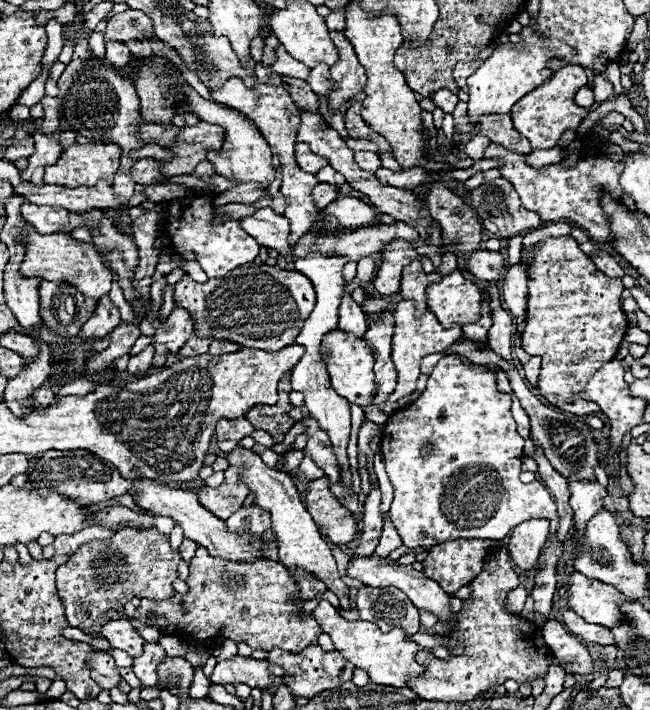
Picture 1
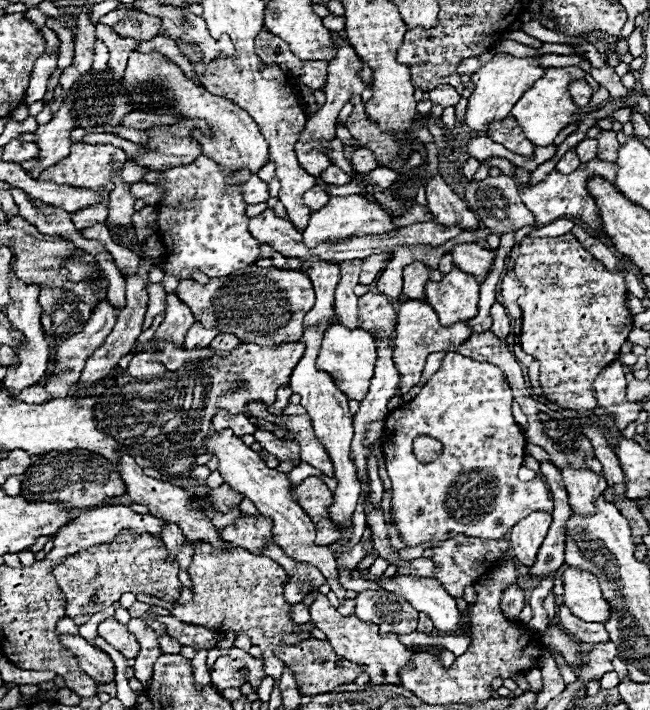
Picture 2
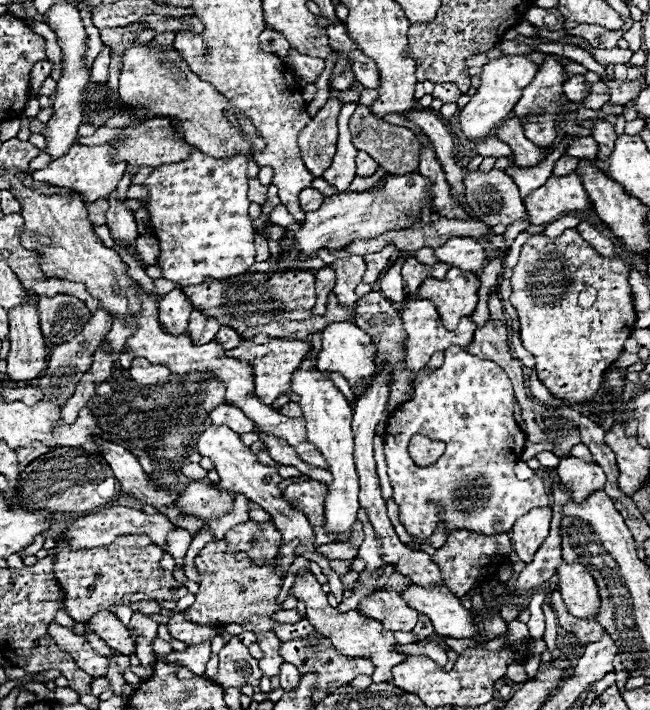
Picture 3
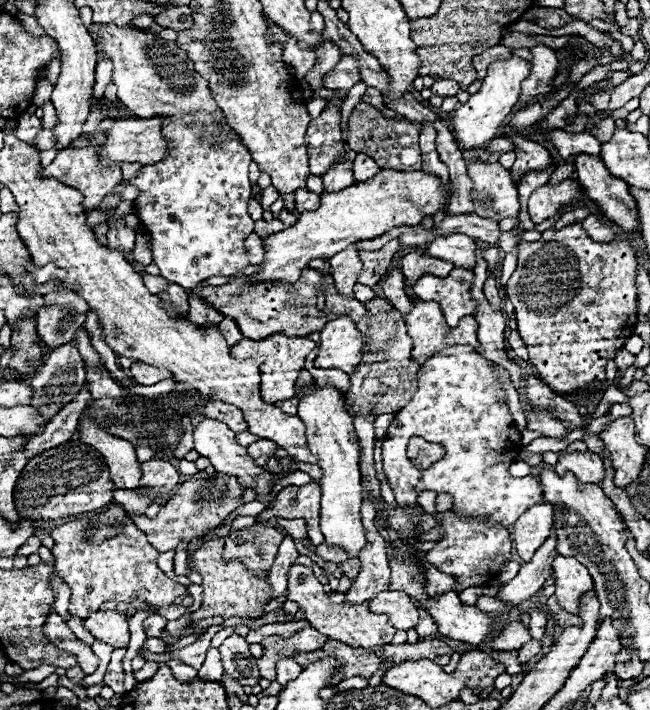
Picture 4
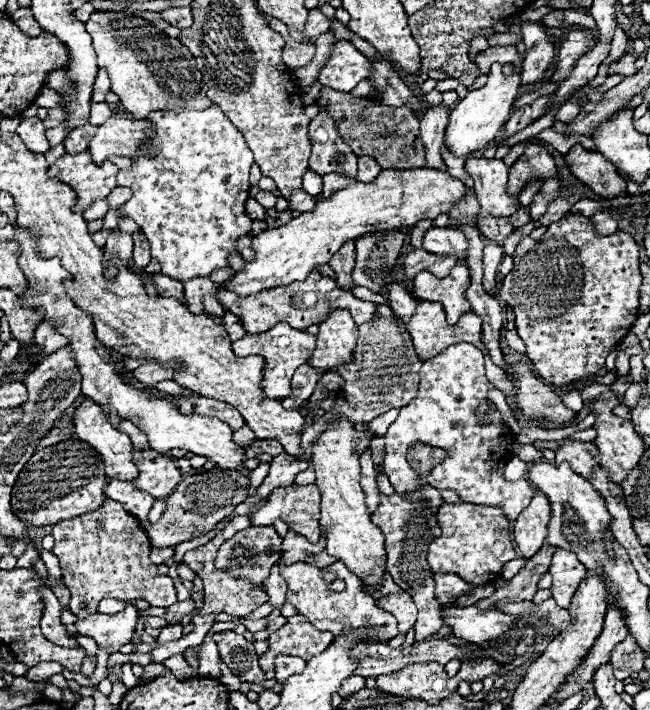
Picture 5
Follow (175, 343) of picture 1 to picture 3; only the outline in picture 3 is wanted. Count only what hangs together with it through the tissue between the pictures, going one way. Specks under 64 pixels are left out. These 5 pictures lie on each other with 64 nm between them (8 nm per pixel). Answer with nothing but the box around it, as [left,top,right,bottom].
[158,288,192,334]

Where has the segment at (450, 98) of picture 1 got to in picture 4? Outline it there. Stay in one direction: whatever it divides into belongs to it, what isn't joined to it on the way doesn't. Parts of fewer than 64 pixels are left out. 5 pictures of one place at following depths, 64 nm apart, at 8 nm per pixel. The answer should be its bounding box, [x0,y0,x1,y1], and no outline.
[432,80,460,96]

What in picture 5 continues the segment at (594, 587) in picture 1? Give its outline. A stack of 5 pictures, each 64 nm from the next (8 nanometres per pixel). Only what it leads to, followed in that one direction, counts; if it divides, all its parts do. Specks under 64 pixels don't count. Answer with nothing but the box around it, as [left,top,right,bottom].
[548,548,588,608]

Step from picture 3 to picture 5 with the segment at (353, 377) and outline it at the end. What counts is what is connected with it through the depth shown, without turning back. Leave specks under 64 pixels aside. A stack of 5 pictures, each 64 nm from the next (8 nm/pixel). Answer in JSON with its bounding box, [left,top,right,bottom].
[308,310,358,368]

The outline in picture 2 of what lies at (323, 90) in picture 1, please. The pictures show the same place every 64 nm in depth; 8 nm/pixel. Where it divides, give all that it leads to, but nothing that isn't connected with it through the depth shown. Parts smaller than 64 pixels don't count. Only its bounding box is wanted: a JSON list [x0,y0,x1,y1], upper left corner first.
[298,60,328,90]

